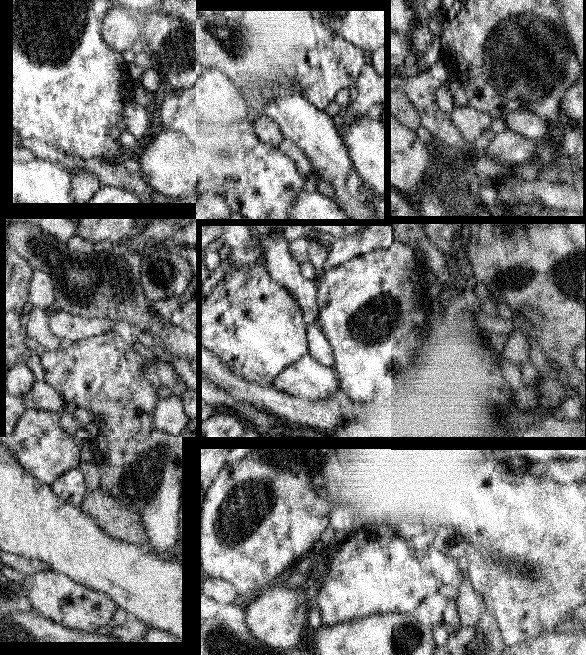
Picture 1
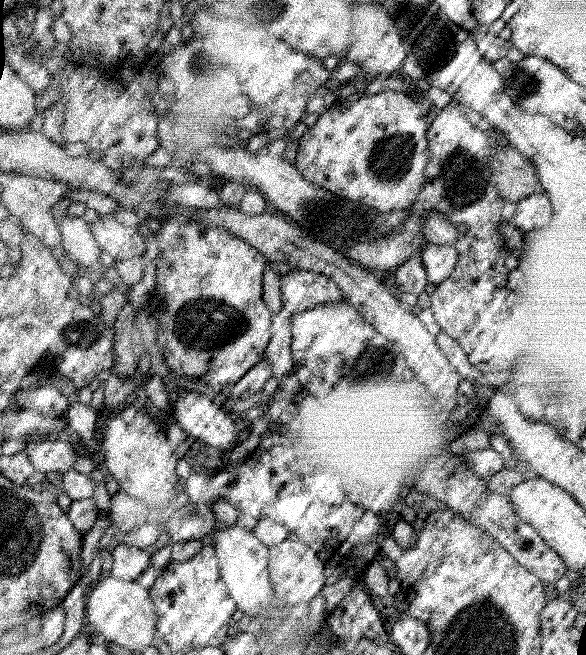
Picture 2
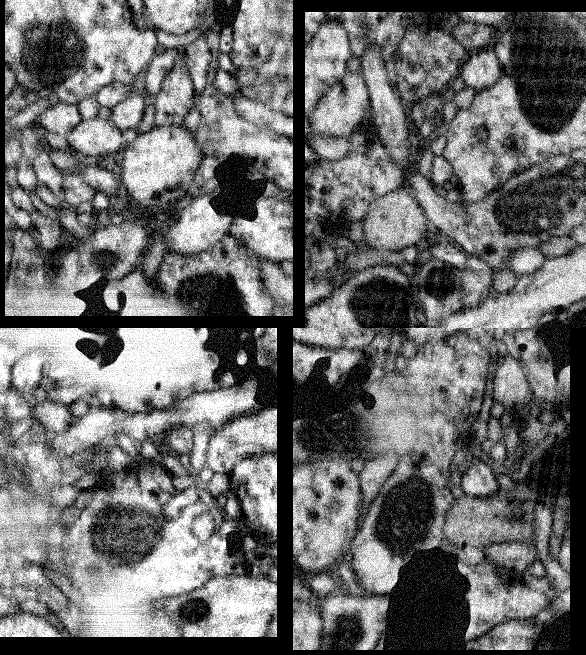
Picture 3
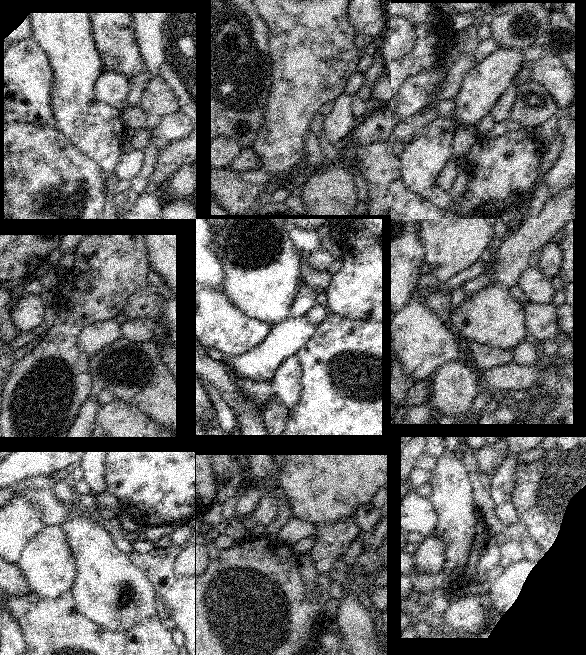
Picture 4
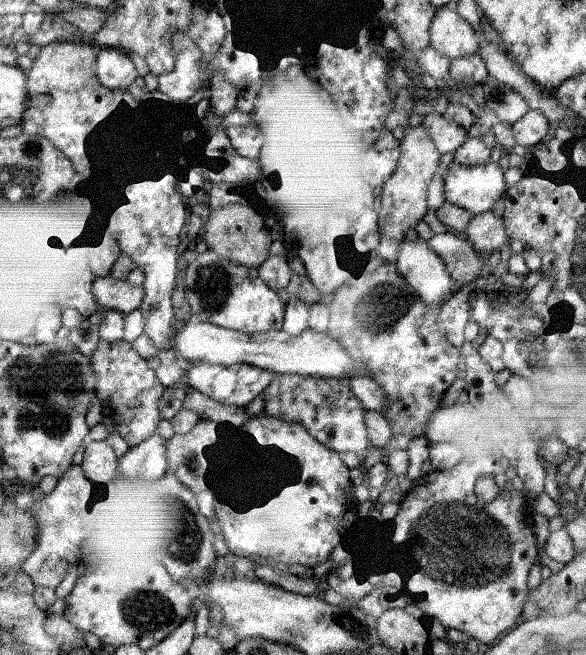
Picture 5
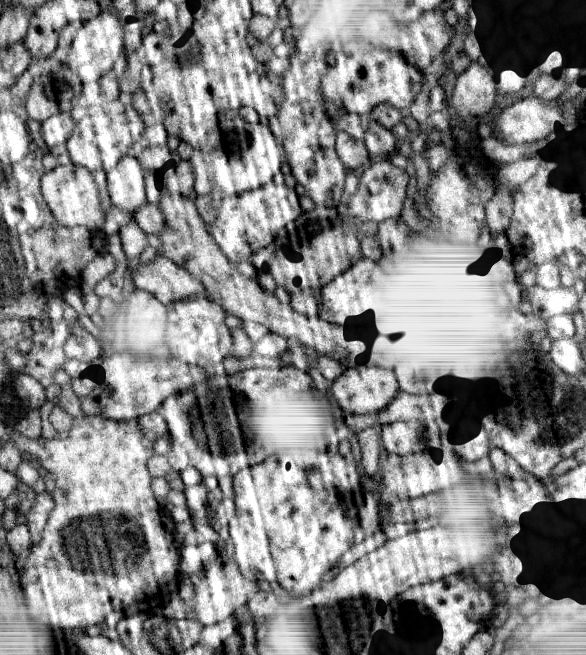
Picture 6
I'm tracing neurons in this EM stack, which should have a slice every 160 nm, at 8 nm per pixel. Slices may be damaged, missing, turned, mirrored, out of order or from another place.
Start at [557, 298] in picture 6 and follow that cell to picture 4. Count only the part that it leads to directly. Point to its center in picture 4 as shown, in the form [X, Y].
[233, 194]

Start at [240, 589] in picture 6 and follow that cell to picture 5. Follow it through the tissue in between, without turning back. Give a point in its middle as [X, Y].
[398, 629]

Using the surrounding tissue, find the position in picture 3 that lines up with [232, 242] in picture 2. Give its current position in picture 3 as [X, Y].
[197, 379]

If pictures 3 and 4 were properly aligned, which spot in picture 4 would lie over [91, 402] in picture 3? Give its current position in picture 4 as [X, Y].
[355, 541]

